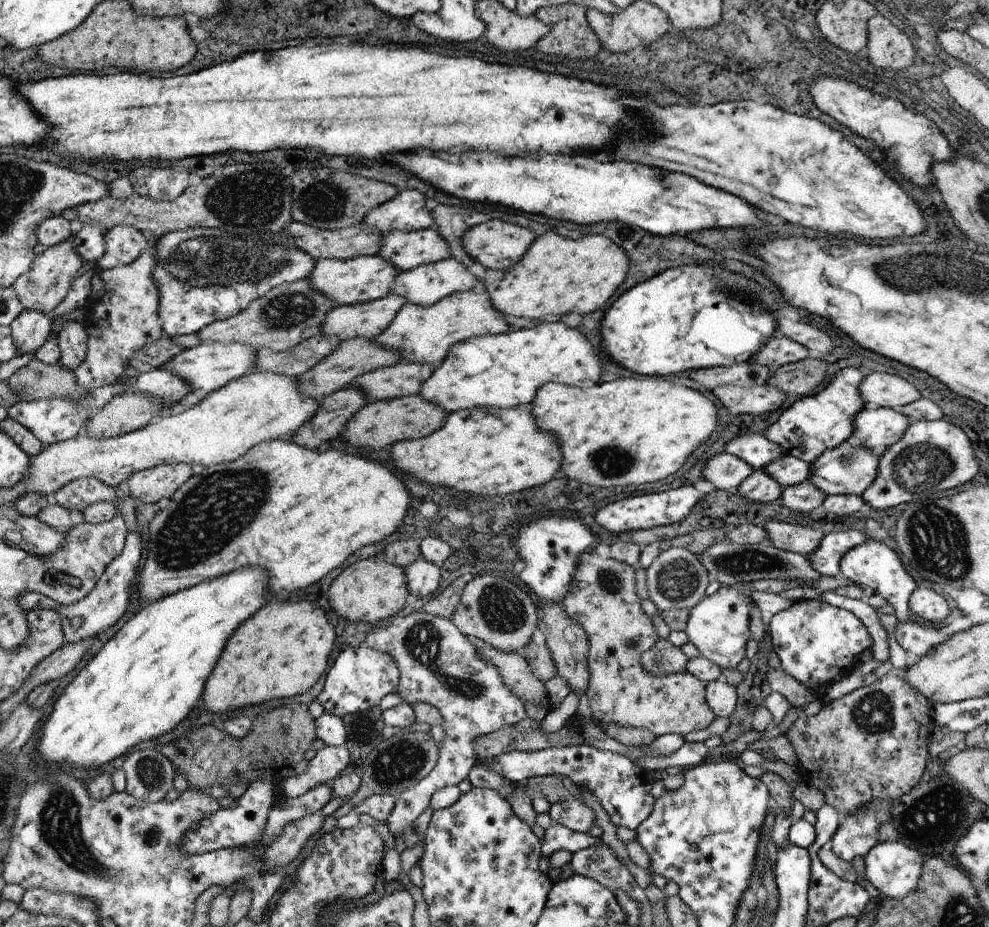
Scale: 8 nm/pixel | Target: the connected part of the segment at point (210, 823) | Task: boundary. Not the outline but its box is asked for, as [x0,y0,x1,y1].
[181,779,273,854]

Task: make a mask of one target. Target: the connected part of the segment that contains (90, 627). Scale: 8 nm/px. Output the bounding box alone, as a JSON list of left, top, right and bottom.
[19,533,142,644]

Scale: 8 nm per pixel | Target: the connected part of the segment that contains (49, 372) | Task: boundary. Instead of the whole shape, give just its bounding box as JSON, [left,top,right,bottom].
[7,356,91,403]

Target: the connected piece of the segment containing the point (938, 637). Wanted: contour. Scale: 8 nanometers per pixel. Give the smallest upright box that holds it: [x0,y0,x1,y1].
[895,620,951,658]

